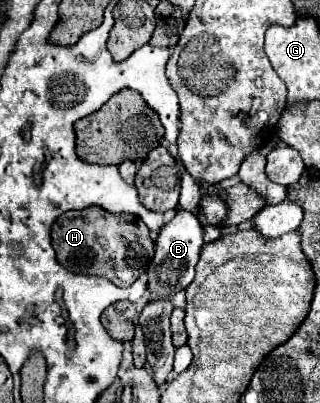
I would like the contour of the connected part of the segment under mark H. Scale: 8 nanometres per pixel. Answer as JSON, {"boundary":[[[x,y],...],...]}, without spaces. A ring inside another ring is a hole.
{"boundary":[[[99,207],[63,213],[51,227],[51,239],[57,261],[71,273],[79,275],[105,275],[107,261],[113,261],[121,269],[133,269],[135,277],[139,277],[141,273],[145,273],[147,263],[155,253],[149,229],[141,219],[133,215],[111,215]]]}

